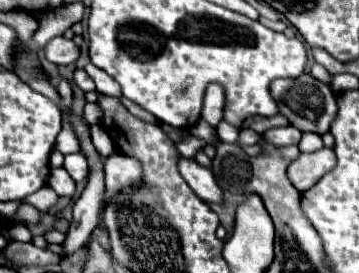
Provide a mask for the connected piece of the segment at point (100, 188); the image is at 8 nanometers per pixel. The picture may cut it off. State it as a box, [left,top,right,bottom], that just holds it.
[62,114,104,254]

